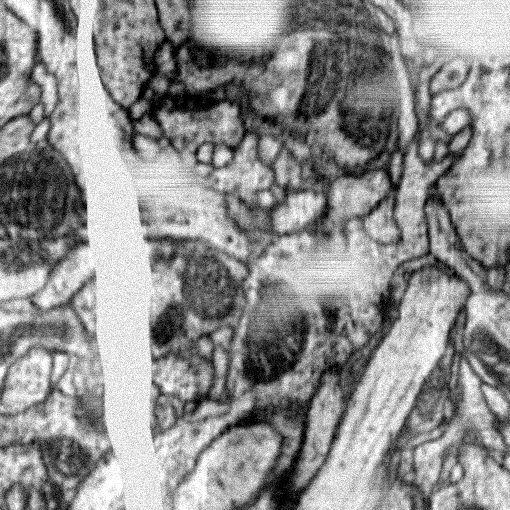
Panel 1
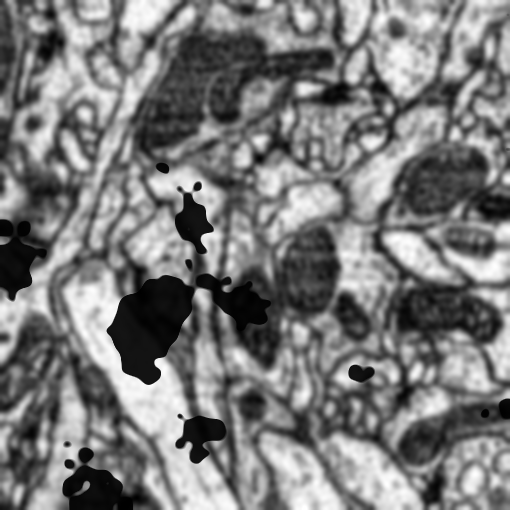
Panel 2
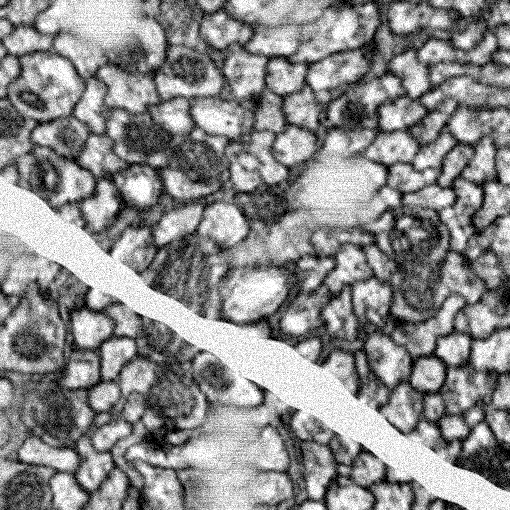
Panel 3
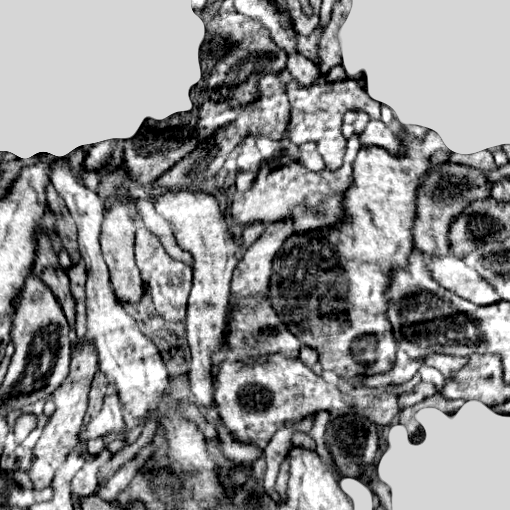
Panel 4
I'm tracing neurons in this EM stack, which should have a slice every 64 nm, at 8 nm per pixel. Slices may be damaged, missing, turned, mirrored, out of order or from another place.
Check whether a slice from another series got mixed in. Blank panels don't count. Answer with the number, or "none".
3

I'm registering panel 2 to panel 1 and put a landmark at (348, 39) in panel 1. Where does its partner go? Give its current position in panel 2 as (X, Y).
(207, 66)

